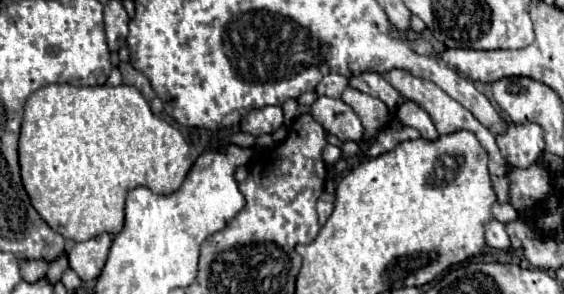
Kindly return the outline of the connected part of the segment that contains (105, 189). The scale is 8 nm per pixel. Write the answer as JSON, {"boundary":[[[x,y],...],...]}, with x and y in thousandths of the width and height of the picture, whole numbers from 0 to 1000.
{"boundary":[[[85,289],[74,296],[67,310],[60,310],[46,357],[43,357],[43,405],[39,405],[39,473],[35,473],[35,582],[39,582],[39,616],[43,616],[43,643],[50,650],[50,670],[60,697],[60,711],[78,738],[78,752],[85,752],[85,765],[92,765],[92,779],[99,779],[110,806],[124,813],[124,820],[156,820],[163,806],[174,806],[181,793],[191,799],[209,799],[216,786],[220,765],[220,684],[227,650],[241,643],[241,636],[262,636],[270,656],[277,663],[298,663],[309,656],[312,643],[319,643],[319,629],[326,622],[326,602],[333,595],[333,575],[340,575],[344,541],[337,534],[337,493],[326,473],[326,459],[301,425],[294,405],[287,405],[284,391],[273,391],[262,344],[255,337],[255,323],[230,289],[181,289],[181,296],[131,296],[131,289]]]}

